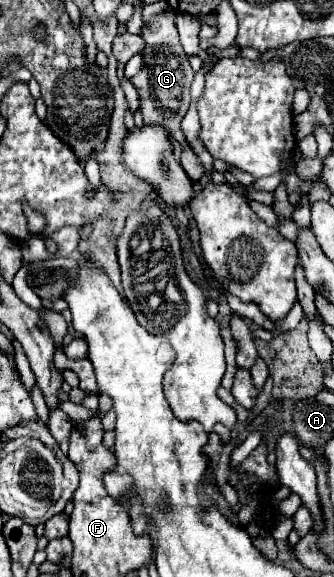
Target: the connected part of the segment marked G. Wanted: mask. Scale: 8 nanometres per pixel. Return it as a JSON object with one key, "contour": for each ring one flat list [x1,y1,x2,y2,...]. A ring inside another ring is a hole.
{"contour":[[154,16,154,18,144,22,142,38,146,42,144,68,134,78,130,78,130,82,136,86,138,94,142,96,144,124,160,124,160,126,164,126,174,136,174,140,178,140,180,146,182,146,182,154,180,154,182,168,186,170,186,174,192,180,200,180,204,176,206,168,200,164,194,148,190,146,190,142,186,140,186,136,180,130,180,120,184,118,184,114,188,112,188,106,190,106,190,84,194,80,194,70,190,68,188,56,186,56,186,52,180,46,176,24,174,24,172,18]]}

